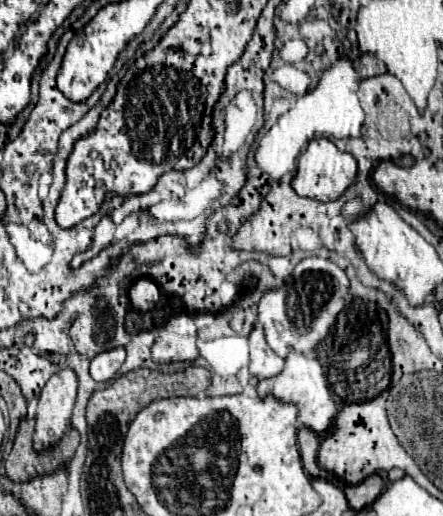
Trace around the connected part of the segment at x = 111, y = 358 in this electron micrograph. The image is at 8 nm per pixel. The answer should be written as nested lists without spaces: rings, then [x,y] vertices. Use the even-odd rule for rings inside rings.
[[[114,347],[110,351],[102,351],[98,353],[92,361],[90,361],[90,375],[94,381],[108,381],[116,375],[116,371],[120,369],[120,365],[126,359],[126,349],[124,347]]]

